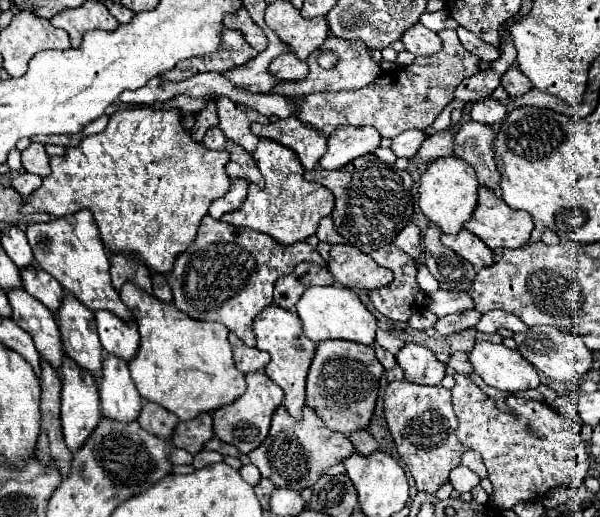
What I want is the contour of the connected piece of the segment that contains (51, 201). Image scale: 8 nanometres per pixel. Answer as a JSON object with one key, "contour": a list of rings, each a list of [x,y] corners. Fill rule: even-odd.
{"contour":[[[134,106],[114,114],[104,132],[84,138],[76,148],[68,146],[64,156],[50,158],[52,174],[26,198],[22,212],[32,214],[44,210],[60,218],[88,208],[92,210],[102,242],[110,252],[126,252],[142,258],[144,264],[156,272],[170,272],[176,254],[186,252],[194,242],[210,202],[224,196],[230,186],[230,178],[224,172],[230,154],[226,150],[210,150],[192,140],[190,130],[182,126],[182,118],[184,116],[174,112],[174,108],[156,110],[150,106]]]}

